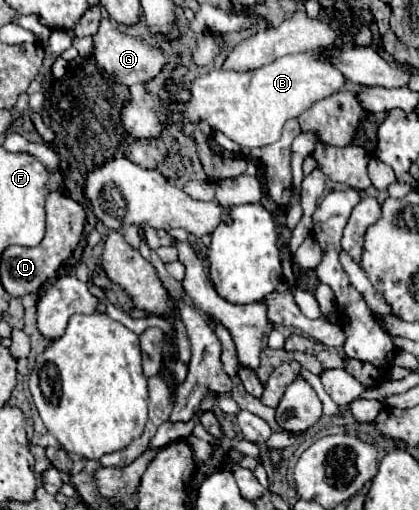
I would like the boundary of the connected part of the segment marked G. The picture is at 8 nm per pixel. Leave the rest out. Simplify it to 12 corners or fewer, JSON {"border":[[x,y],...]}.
{"border":[[110,19],[94,57],[118,83],[148,83],[168,63],[164,49],[120,33]]}

